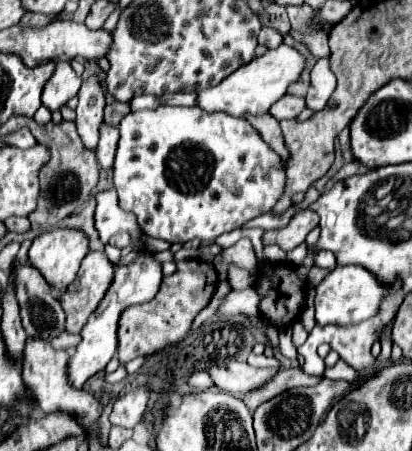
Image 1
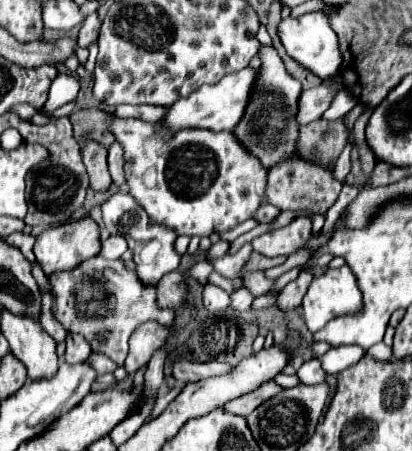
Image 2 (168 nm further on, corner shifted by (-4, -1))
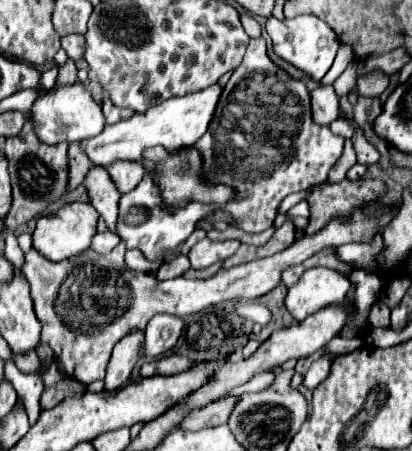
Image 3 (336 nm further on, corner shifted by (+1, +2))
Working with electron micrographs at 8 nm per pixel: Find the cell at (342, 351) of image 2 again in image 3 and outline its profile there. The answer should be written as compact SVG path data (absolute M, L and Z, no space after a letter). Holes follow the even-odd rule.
M326 355L326 357L320 357L316 363L312 363L312 367L308 369L308 373L306 373L306 377L304 377L304 387L306 389L316 389L318 385L320 385L320 381L328 375L328 371L330 371L330 365L332 365L332 355Z

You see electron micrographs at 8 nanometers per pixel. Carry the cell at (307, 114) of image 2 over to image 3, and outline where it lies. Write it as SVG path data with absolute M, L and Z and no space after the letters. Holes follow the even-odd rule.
M322 85L312 91L312 117L318 125L330 125L340 119L340 105L332 85Z

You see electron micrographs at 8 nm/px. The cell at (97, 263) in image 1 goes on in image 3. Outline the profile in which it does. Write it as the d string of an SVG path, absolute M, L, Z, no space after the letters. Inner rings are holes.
M356 213L352 221L330 221L330 225L326 225L314 237L304 235L288 249L272 257L256 259L228 271L218 271L210 279L176 277L168 279L166 283L156 283L154 277L136 273L124 263L124 241L120 241L120 245L114 247L108 255L100 255L88 249L60 263L48 261L36 249L30 249L28 253L24 253L24 265L20 271L30 281L34 313L42 323L42 335L38 345L50 345L54 361L62 365L64 373L84 385L90 385L92 381L104 379L114 345L126 333L144 331L146 323L154 315L168 313L176 317L186 317L190 313L198 313L224 301L262 297L280 283L280 275L286 267L302 263L324 247L338 247L352 241L370 241L374 229L374 219L366 219L364 213Z

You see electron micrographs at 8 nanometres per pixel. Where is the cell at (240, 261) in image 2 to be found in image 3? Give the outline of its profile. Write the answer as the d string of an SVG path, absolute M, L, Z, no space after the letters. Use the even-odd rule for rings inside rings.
M202 239L200 243L196 243L188 255L192 269L206 269L226 257L230 257L232 253L236 253L236 249L240 247L238 241L222 241L222 243L214 243L210 239Z

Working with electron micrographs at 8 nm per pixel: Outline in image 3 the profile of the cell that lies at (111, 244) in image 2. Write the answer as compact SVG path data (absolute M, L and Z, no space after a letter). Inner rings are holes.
M104 231L104 233L96 233L94 239L92 239L92 249L96 253L110 253L116 245L120 243L120 237L114 235L112 231Z

